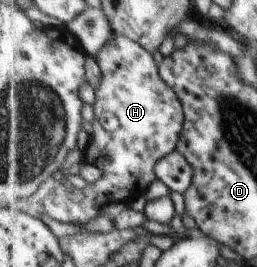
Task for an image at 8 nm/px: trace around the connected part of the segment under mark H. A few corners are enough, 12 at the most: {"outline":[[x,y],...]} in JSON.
{"outline":[[113,35],[100,50],[85,162],[22,203],[86,224],[130,204],[178,149],[185,112],[154,56]]}

